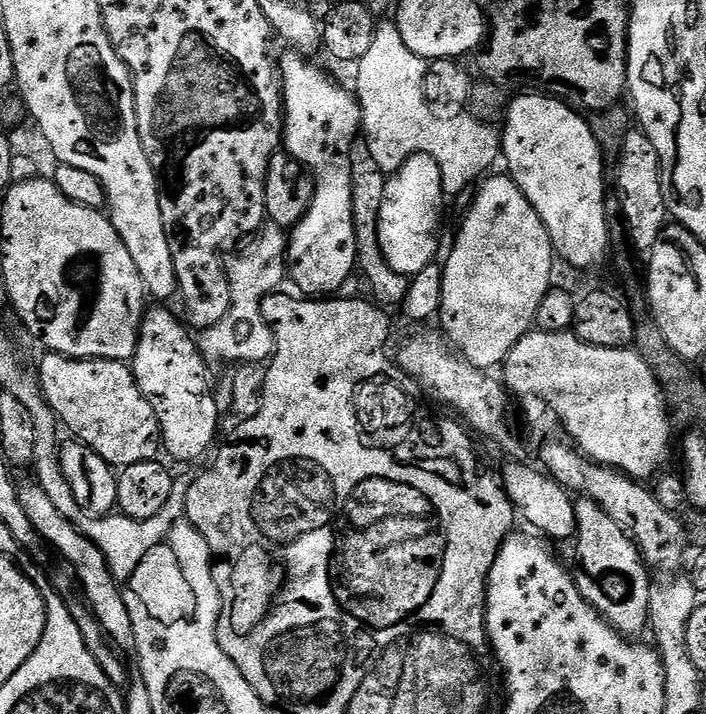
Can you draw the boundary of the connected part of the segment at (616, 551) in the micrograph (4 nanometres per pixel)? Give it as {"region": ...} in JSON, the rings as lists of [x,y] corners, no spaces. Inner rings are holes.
{"region":[[[580,498],[575,501],[575,506],[574,545],[576,544],[576,556],[580,559],[580,569],[575,569],[574,579],[578,590],[582,598],[586,598],[588,605],[600,613],[617,632],[629,638],[635,637],[635,632],[640,632],[643,628],[645,631],[649,627],[648,607],[650,606],[650,590],[653,586],[653,581],[648,580],[650,569],[641,558],[636,543],[626,534],[626,530],[622,530],[622,526],[618,526],[618,522],[614,522],[614,518],[610,518],[610,514],[602,510],[602,506],[598,506],[598,502]]]}

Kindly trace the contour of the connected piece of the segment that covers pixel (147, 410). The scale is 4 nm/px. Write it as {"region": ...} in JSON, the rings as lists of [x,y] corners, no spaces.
{"region":[[[48,352],[40,360],[38,375],[40,388],[44,391],[46,402],[56,412],[57,421],[63,427],[65,424],[76,435],[73,437],[79,443],[97,452],[107,464],[121,469],[138,462],[157,459],[162,448],[160,423],[154,414],[154,406],[150,406],[150,402],[142,394],[127,363],[118,360],[75,360],[72,356]]]}

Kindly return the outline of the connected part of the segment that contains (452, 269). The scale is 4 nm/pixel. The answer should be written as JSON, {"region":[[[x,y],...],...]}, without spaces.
{"region":[[[489,175],[475,189],[476,197],[473,198],[472,205],[464,216],[464,225],[452,244],[452,253],[449,254],[448,261],[443,261],[442,306],[438,317],[438,324],[441,324],[439,327],[453,349],[475,368],[485,370],[492,370],[495,364],[496,367],[503,365],[509,350],[528,335],[536,323],[542,298],[554,284],[554,249],[542,218],[538,218],[534,206],[530,206],[511,176],[496,175]]]}

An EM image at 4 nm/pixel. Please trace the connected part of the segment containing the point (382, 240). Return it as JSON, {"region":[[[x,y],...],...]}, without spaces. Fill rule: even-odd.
{"region":[[[413,151],[398,172],[387,179],[380,206],[379,244],[392,270],[411,278],[437,259],[438,228],[444,203],[441,167],[430,155]]]}

